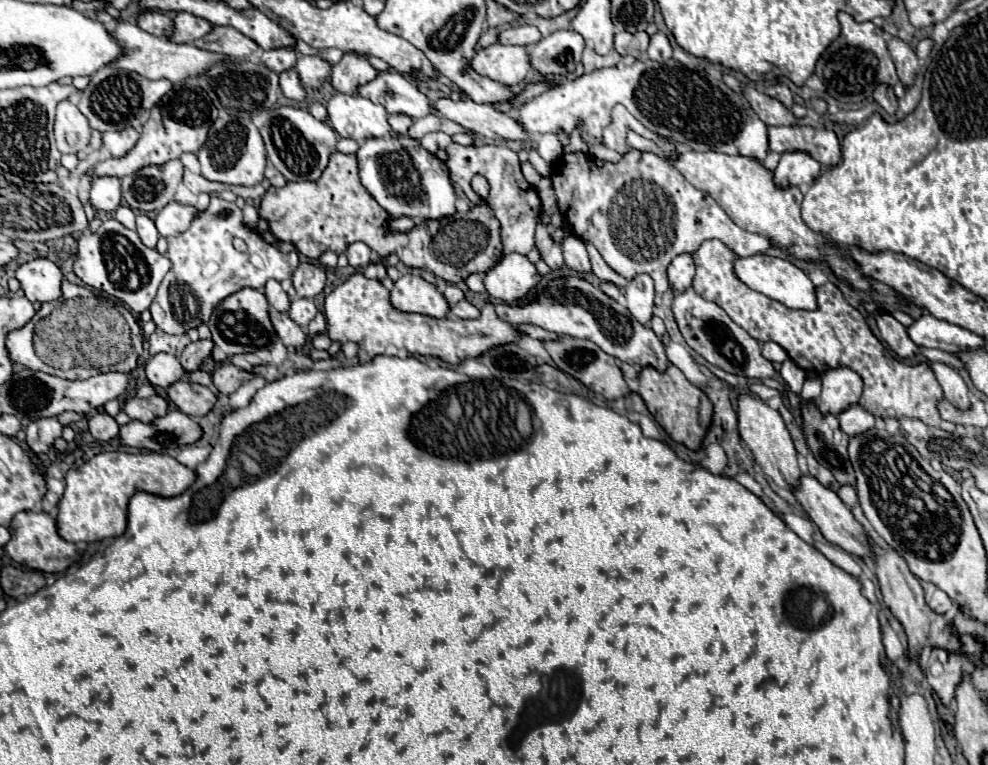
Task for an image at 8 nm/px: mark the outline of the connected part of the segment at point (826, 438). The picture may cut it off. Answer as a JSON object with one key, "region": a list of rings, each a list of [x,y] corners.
{"region":[[[815,400],[803,402],[799,406],[803,418],[803,434],[809,450],[819,464],[827,466],[839,484],[855,486],[855,476],[851,462],[847,458],[847,434],[841,430],[837,416],[823,416]]]}

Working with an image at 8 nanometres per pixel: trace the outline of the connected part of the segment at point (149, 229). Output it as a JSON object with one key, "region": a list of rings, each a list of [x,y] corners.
{"region":[[[139,212],[139,216],[137,216],[137,234],[145,246],[155,248],[159,232],[155,232],[155,222],[145,212]]]}

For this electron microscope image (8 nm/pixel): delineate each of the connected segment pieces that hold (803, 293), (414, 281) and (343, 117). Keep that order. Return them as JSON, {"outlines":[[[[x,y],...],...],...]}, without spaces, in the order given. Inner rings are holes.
{"outlines":[[[[767,254],[735,258],[733,270],[735,270],[735,276],[743,284],[747,284],[751,290],[757,290],[757,292],[761,292],[773,300],[779,300],[785,306],[795,308],[795,310],[801,310],[801,308],[815,310],[815,286],[813,286],[813,282],[805,276],[805,272],[801,268],[797,268],[793,262],[789,262],[785,258],[767,256]]],[[[401,276],[391,290],[391,304],[401,312],[419,312],[433,318],[443,318],[449,310],[443,294],[425,282],[421,276]]],[[[333,94],[327,102],[329,124],[343,138],[353,138],[357,142],[365,138],[383,138],[391,132],[387,122],[389,114],[381,104],[375,104],[359,94]]]]}

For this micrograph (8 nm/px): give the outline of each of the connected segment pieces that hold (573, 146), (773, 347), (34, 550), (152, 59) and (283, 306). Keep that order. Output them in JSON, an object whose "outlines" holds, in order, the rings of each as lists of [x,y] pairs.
{"outlines":[[[[579,124],[573,132],[571,132],[571,144],[569,146],[565,146],[565,152],[587,152],[589,148],[587,148],[587,144],[581,140],[581,135],[579,133]]],[[[763,342],[761,344],[761,352],[771,362],[783,362],[783,360],[789,358],[787,352],[783,352],[783,348],[779,344],[775,344],[775,342]]],[[[19,512],[13,516],[11,520],[11,540],[5,544],[5,552],[9,554],[9,558],[25,568],[31,568],[31,570],[39,570],[39,572],[51,572],[51,574],[57,574],[57,572],[63,572],[71,562],[79,560],[79,552],[77,552],[77,546],[73,542],[67,542],[63,540],[59,534],[57,534],[57,526],[55,526],[55,520],[49,518],[49,514],[45,512]]],[[[119,22],[109,32],[111,32],[111,36],[115,36],[115,40],[119,40],[119,44],[123,44],[123,56],[119,56],[119,60],[113,60],[109,66],[133,70],[133,72],[137,72],[149,80],[159,80],[159,78],[167,78],[171,82],[185,80],[185,78],[191,78],[193,74],[203,72],[211,64],[225,58],[221,54],[199,50],[193,44],[175,44],[175,42],[169,42],[167,38],[157,38],[157,36],[141,30],[139,26],[129,24],[129,22]]],[[[269,280],[265,284],[265,296],[275,310],[279,310],[279,312],[289,310],[289,296],[285,294],[285,290],[281,288],[281,284],[277,280]]]]}

